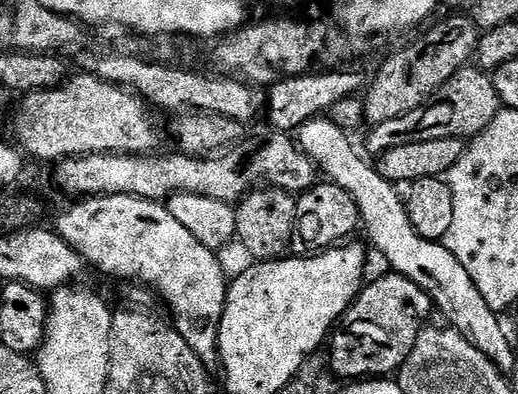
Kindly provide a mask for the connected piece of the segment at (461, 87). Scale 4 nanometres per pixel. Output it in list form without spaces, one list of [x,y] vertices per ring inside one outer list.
[[[469,65],[463,67],[458,73],[454,73],[454,77],[450,77],[450,81],[446,81],[441,91],[437,91],[424,106],[402,117],[394,117],[394,121],[375,124],[368,135],[368,147],[376,151],[375,153],[383,153],[398,145],[410,145],[418,141],[438,141],[438,137],[458,137],[467,140],[469,137],[481,135],[490,125],[490,121],[494,121],[494,117],[500,110],[502,110],[502,104],[498,97],[498,89],[492,83],[492,75],[475,65]]]

